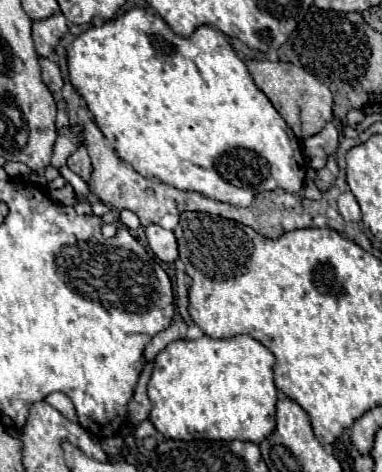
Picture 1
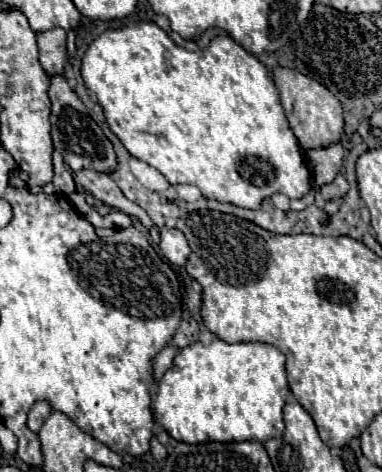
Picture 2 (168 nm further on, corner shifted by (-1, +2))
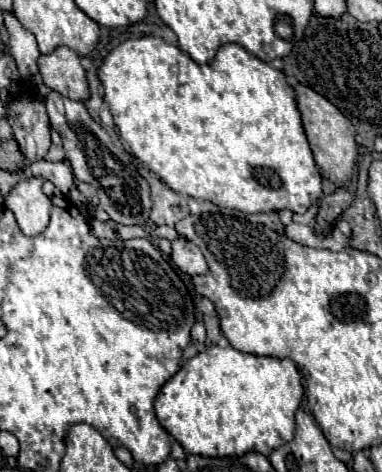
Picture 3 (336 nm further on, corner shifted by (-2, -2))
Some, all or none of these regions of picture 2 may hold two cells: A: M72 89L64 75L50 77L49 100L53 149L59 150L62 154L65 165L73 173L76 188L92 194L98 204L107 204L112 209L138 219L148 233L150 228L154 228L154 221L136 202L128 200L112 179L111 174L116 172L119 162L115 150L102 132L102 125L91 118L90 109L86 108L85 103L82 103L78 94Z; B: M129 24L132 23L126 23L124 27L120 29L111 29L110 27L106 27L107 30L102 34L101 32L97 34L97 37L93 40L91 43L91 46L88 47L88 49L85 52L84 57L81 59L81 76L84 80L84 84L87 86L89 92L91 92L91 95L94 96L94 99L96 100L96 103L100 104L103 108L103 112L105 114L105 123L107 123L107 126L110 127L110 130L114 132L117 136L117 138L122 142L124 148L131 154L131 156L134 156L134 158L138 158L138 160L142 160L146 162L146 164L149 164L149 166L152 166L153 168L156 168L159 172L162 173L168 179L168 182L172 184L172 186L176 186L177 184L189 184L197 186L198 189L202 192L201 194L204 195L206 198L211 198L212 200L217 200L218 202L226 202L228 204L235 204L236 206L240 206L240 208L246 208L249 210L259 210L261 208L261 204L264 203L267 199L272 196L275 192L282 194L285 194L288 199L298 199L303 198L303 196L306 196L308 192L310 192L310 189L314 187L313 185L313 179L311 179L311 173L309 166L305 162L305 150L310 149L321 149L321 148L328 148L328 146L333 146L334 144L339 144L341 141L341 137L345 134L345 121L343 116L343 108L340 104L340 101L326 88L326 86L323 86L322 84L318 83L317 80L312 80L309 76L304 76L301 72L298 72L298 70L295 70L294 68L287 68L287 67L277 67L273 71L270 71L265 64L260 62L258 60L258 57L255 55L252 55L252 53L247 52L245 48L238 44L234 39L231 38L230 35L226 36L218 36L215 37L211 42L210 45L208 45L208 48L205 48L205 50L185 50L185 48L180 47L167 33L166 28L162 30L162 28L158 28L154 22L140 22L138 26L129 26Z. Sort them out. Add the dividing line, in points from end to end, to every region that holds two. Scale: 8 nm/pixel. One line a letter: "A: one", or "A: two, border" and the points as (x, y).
A: two, border (73, 173), (87, 168), (110, 175)
B: two, border (271, 71), (271, 78), (275, 83), (281, 107), (289, 127), (303, 151)

